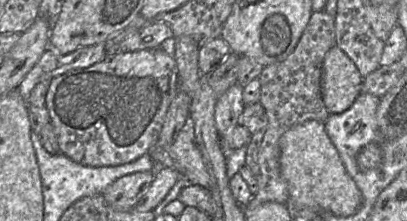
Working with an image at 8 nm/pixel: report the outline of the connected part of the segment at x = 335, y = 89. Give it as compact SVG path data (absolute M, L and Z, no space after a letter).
M335 44L326 53L322 65L322 99L328 112L347 110L359 95L362 80L354 62Z

